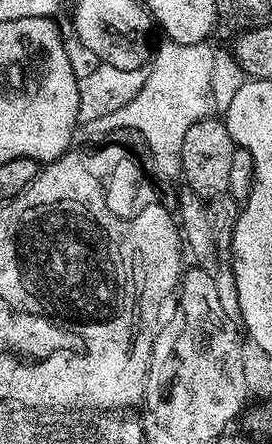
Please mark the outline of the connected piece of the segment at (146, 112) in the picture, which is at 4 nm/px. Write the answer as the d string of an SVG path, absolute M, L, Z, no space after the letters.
M163 40L160 46L156 45L153 57L146 67L147 79L141 84L141 90L127 104L121 104L117 112L109 112L109 116L101 116L97 120L82 123L81 130L87 134L110 135L117 128L133 128L145 136L145 144L149 144L151 153L150 165L155 165L156 179L179 178L183 173L181 160L181 144L185 140L185 132L197 122L212 117L215 106L215 54L210 50L207 42L194 42L193 44L177 44L170 40Z

